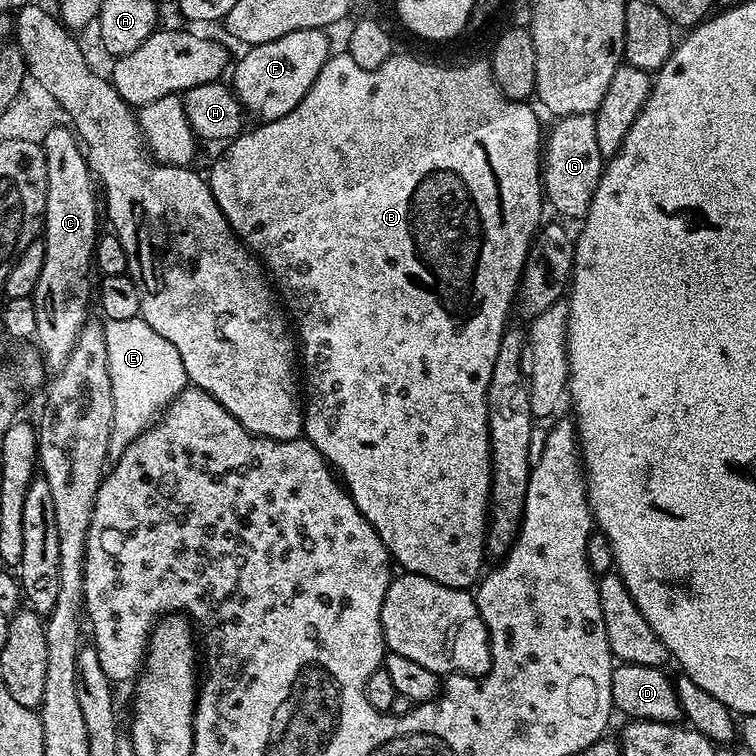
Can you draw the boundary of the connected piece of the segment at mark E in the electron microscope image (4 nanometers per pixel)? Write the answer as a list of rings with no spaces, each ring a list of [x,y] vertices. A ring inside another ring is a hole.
[[[139,316],[134,318],[122,318],[121,320],[104,320],[103,326],[106,338],[106,355],[109,363],[110,387],[113,390],[113,422],[110,430],[108,455],[115,458],[120,456],[159,417],[160,413],[168,407],[168,403],[189,387],[186,366],[182,366],[182,358],[178,350],[162,334],[157,334],[152,327],[146,326],[146,322]]]

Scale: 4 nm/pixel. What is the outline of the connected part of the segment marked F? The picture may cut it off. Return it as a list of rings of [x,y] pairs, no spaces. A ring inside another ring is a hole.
[[[323,28],[294,30],[294,34],[282,34],[282,38],[274,38],[274,42],[251,45],[237,64],[235,61],[230,72],[230,87],[245,110],[260,112],[261,121],[277,120],[290,114],[290,110],[306,98],[306,90],[314,86],[318,70],[322,70],[328,57],[333,55],[328,35]]]

